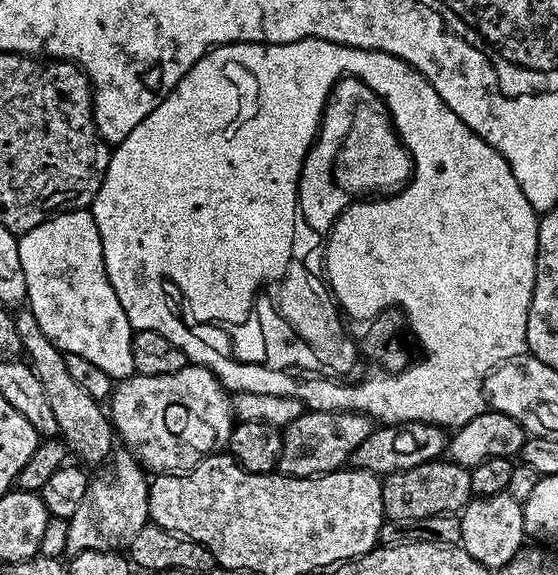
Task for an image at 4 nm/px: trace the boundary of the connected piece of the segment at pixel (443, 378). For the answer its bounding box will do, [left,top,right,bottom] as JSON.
[90,38,540,428]

